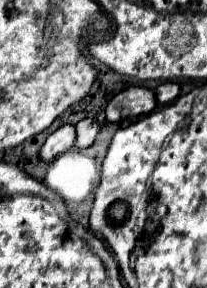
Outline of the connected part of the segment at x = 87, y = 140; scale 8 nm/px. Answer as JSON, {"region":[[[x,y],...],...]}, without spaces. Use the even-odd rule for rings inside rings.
{"region":[[[87,117],[87,119],[81,119],[81,121],[75,125],[75,131],[77,131],[75,147],[87,149],[87,147],[95,141],[95,137],[97,137],[97,133],[99,133],[99,123]]]}

